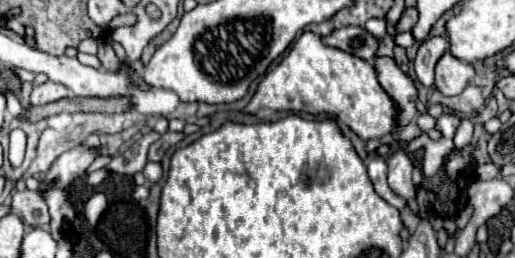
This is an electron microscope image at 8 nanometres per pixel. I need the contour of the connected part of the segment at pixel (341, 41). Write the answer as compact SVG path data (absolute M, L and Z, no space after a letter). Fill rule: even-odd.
M339 27L335 29L329 39L323 39L325 45L341 49L345 53L353 53L355 57L361 57L365 61L371 61L377 53L379 43L373 39L373 35L369 35L363 27Z

